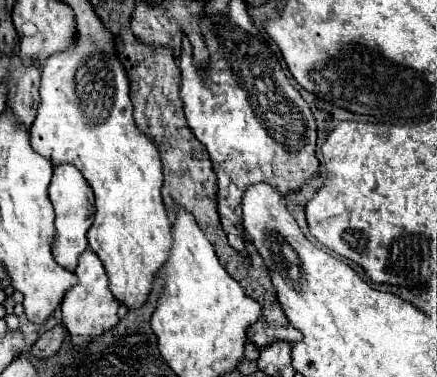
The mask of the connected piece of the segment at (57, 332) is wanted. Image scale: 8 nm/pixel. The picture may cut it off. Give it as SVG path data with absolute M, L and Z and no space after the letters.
M63 323L55 325L53 329L49 329L47 333L43 333L43 335L31 345L31 353L33 353L35 357L41 357L41 359L55 355L55 353L61 349L61 345L63 345L65 335L67 335L65 325L63 325Z

